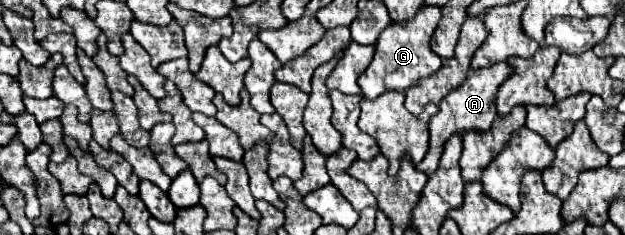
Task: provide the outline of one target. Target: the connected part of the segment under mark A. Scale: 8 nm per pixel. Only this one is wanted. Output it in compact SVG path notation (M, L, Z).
M506 62L492 64L492 68L480 68L480 72L470 72L468 78L464 80L464 84L460 84L460 88L456 88L456 92L450 92L448 96L444 96L444 100L440 100L438 112L430 118L430 150L428 150L426 158L416 166L418 170L426 172L428 176L432 176L436 172L438 160L444 150L444 142L452 134L464 134L468 130L488 130L492 126L494 118L498 116L496 92L510 74L512 74L512 66Z

